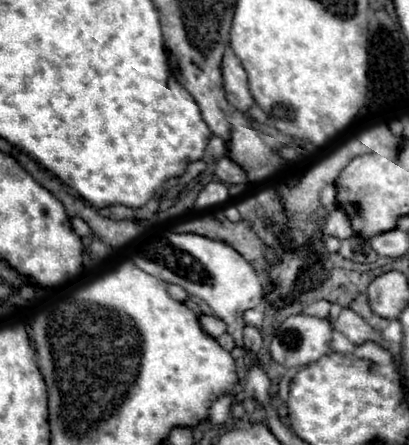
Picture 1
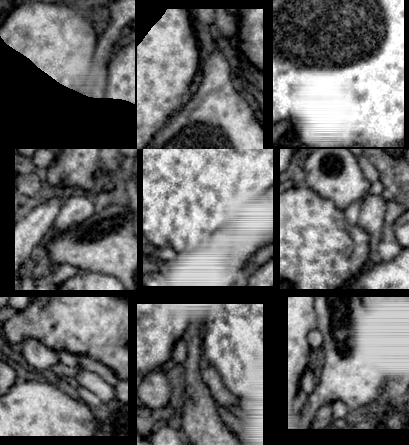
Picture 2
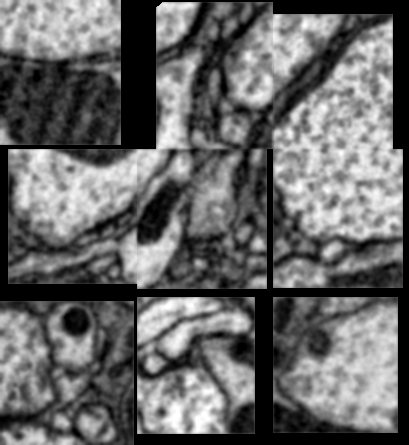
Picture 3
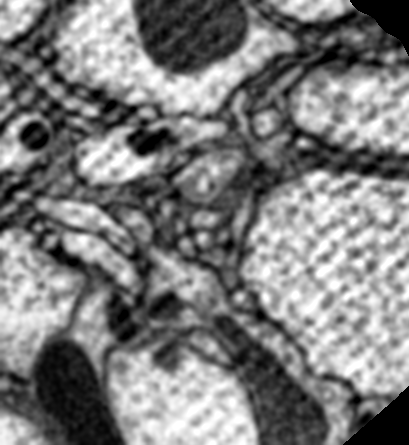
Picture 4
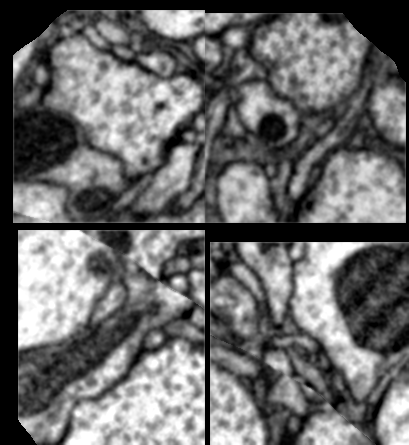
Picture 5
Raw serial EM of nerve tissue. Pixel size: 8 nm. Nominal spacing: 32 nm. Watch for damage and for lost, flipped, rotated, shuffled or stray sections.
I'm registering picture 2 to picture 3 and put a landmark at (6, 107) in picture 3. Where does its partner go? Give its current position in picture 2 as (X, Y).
(278, 52)

